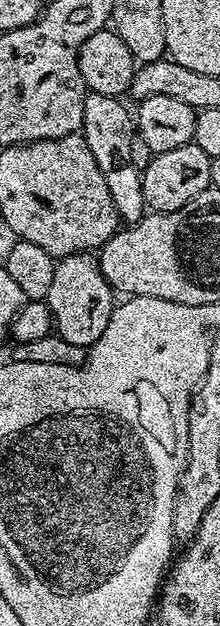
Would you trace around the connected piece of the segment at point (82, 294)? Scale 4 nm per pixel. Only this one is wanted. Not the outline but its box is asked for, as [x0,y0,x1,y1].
[44,254,115,349]

